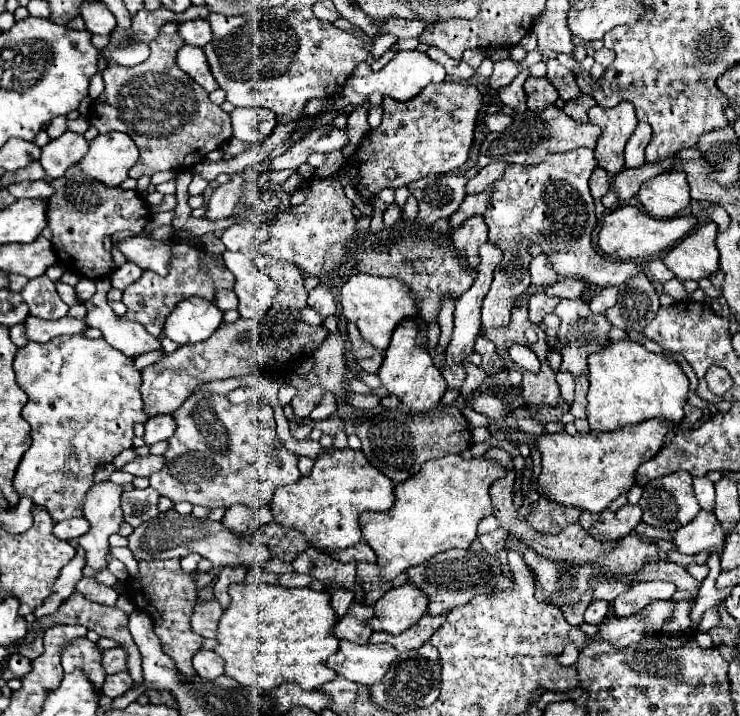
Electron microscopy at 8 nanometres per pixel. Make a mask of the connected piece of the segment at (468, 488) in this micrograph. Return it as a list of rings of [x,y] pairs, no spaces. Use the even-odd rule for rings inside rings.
[[[444,455],[442,459],[426,461],[418,475],[394,487],[396,507],[386,513],[364,511],[360,515],[362,535],[376,553],[382,581],[392,581],[396,575],[406,573],[406,569],[424,563],[436,553],[468,549],[476,539],[478,523],[492,515],[488,489],[502,475],[506,475],[506,469],[496,461],[482,457],[466,461],[460,455]]]

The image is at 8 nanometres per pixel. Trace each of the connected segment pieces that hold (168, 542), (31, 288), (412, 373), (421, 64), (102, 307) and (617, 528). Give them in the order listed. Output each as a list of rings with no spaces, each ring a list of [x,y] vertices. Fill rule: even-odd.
[[[174,509],[166,515],[154,517],[140,527],[134,529],[134,533],[128,537],[128,547],[134,553],[134,557],[140,561],[152,561],[152,559],[182,559],[188,553],[200,553],[202,557],[210,559],[216,567],[226,565],[250,565],[250,567],[262,567],[272,559],[272,553],[268,547],[260,543],[246,541],[242,537],[232,535],[222,523],[210,521],[210,519],[198,519],[194,515],[178,515]]]
[[[46,275],[30,279],[28,285],[22,287],[22,299],[28,303],[30,315],[40,319],[56,321],[62,319],[70,309],[66,303],[62,303],[54,283]]]
[[[414,319],[400,323],[392,335],[388,349],[384,351],[384,363],[378,369],[382,387],[386,387],[386,391],[390,395],[396,395],[402,401],[402,405],[408,407],[410,413],[426,413],[426,411],[434,409],[440,403],[442,395],[446,393],[446,381],[444,381],[440,369],[434,367],[430,353],[426,349],[418,347],[416,339],[418,339],[420,331],[422,329]]]
[[[398,51],[392,61],[388,61],[378,73],[370,73],[368,77],[350,77],[346,85],[354,89],[360,95],[372,95],[372,93],[382,93],[384,97],[392,97],[396,101],[410,101],[416,97],[426,85],[430,83],[442,83],[446,77],[446,71],[440,63],[432,61],[426,53],[420,51]]]
[[[98,279],[96,281],[98,291],[92,299],[88,299],[84,305],[88,309],[88,315],[84,321],[90,327],[98,327],[104,333],[104,339],[118,351],[122,351],[126,357],[138,357],[148,351],[162,349],[162,343],[158,337],[152,337],[140,323],[126,321],[124,317],[118,317],[110,305],[106,303],[106,293],[110,291],[110,279]]]
[[[624,505],[616,513],[606,509],[600,513],[582,513],[580,525],[598,541],[618,541],[634,531],[642,521],[642,509],[638,505]]]

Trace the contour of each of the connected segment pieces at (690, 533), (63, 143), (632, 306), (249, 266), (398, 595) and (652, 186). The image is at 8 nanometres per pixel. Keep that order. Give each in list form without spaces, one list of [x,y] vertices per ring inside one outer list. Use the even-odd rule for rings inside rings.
[[[700,511],[696,519],[672,533],[672,541],[678,553],[682,551],[714,551],[724,545],[724,531],[714,513]]]
[[[66,131],[58,139],[50,141],[46,147],[42,147],[40,163],[46,171],[46,179],[60,179],[70,165],[76,165],[88,151],[88,141],[78,135]]]
[[[640,273],[636,279],[628,279],[618,289],[618,303],[606,311],[606,317],[614,327],[624,329],[626,333],[642,333],[658,309],[660,301],[654,285],[644,273]]]
[[[224,251],[222,257],[224,257],[226,267],[236,277],[234,293],[238,297],[240,317],[260,323],[272,305],[272,299],[276,295],[276,283],[268,275],[260,273],[254,267],[252,259],[240,251],[236,251],[236,253]]]
[[[406,583],[378,599],[368,627],[372,631],[386,631],[396,635],[410,629],[426,613],[426,609],[428,597],[412,583]]]
[[[668,171],[646,181],[638,191],[638,199],[642,201],[650,217],[676,217],[690,203],[690,187],[686,181],[686,173]]]

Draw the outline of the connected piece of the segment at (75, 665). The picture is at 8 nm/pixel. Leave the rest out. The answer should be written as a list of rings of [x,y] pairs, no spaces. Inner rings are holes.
[[[80,637],[76,641],[70,641],[62,651],[62,667],[66,673],[72,673],[74,669],[84,671],[86,677],[94,683],[94,689],[102,693],[100,687],[106,675],[100,665],[100,655],[102,651],[92,641],[88,641],[86,637]]]

